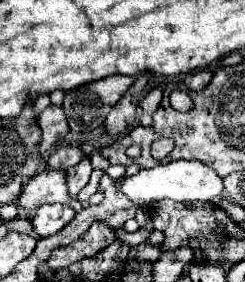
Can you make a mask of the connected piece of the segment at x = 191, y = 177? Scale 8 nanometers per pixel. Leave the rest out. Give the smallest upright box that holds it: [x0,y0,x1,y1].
[119,160,223,208]

